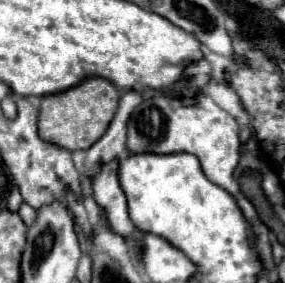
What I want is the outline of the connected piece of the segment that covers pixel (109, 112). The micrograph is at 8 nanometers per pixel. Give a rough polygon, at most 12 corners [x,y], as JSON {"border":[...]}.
{"border":[[104,78],[44,96],[38,136],[88,150],[116,114]]}

